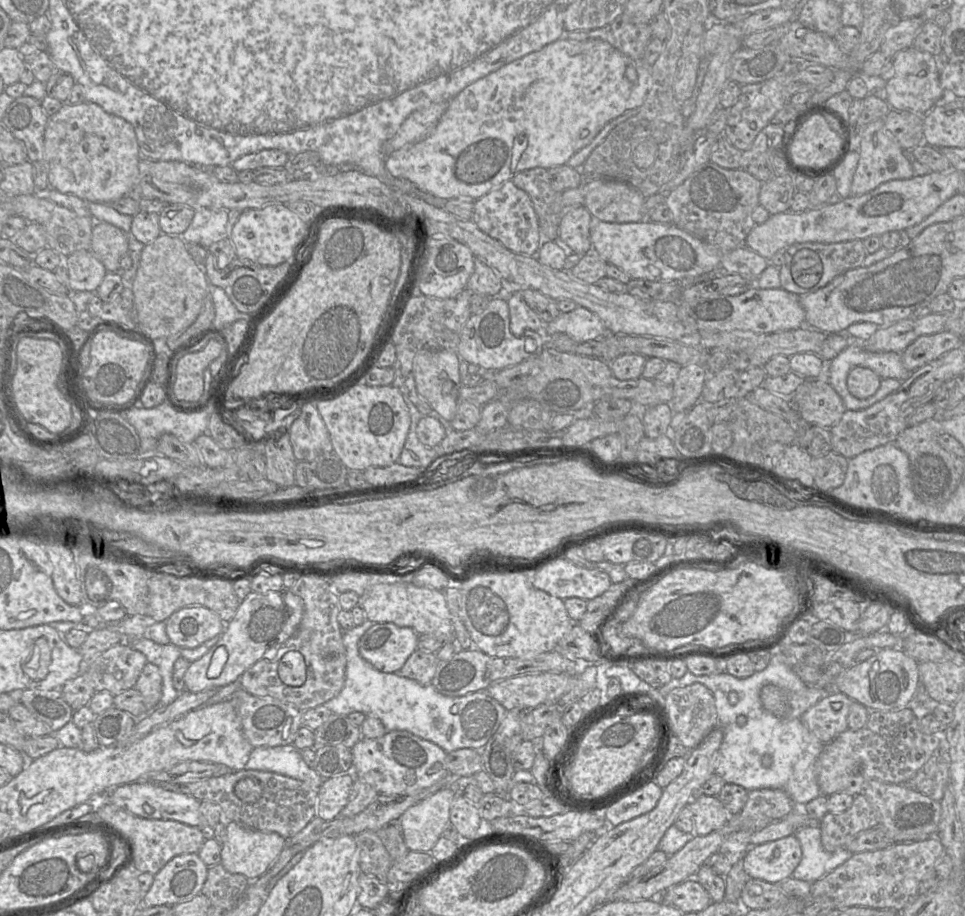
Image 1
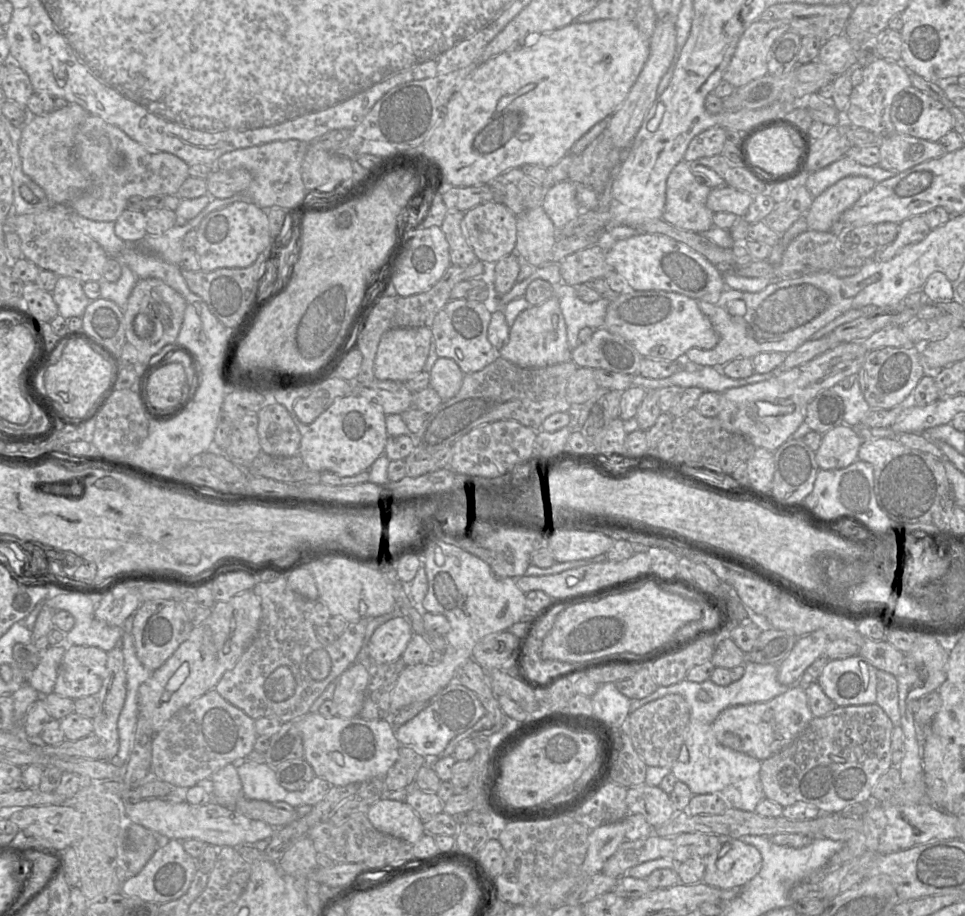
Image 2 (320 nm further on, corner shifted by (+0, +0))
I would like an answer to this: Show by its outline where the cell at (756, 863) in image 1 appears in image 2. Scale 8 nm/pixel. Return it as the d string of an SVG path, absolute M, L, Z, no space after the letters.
M722 838L722 844L705 857L702 882L721 889L742 887L761 870L762 856L754 846L739 839Z

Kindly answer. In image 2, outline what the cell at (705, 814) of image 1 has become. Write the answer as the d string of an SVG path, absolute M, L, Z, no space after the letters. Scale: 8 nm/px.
M646 783L627 789L626 803L629 813L641 814L652 826L657 827L672 818L677 812L669 794L659 786Z

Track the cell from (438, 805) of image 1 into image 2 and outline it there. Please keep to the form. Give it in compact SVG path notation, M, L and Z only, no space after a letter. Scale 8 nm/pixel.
M380 799L366 813L382 833L415 844L425 833L424 822L405 801Z

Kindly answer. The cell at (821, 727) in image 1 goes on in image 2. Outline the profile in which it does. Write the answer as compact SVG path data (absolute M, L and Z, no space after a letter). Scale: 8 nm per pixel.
M793 685L769 701L726 708L712 723L712 731L722 746L762 761L789 746L813 718L805 689Z

